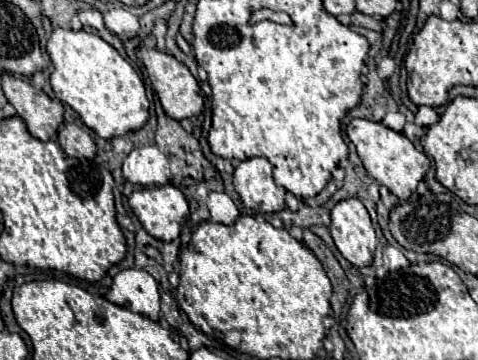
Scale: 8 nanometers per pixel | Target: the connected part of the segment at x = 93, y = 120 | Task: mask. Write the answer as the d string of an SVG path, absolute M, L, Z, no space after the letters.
M55 28L47 40L47 54L53 60L51 88L55 96L69 104L97 136L111 140L143 128L149 120L149 100L143 80L133 66L105 40L85 30L73 32Z

